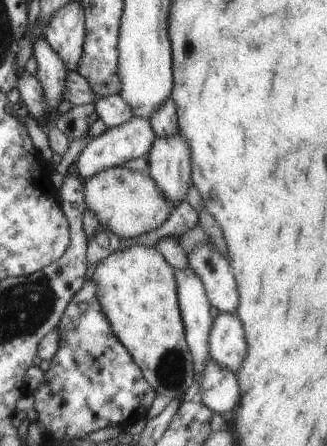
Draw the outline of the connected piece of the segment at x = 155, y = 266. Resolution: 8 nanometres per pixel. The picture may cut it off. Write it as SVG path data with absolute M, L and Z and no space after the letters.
M125 242L98 262L92 280L113 334L131 353L156 394L166 396L168 400L181 398L193 384L194 370L177 294L175 268L155 246L130 246Z

